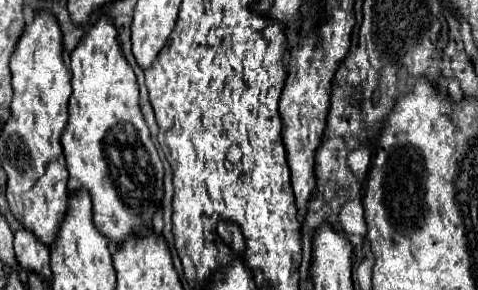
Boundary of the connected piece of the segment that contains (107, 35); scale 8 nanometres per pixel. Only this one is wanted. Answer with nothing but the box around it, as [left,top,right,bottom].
[61,17,163,245]

